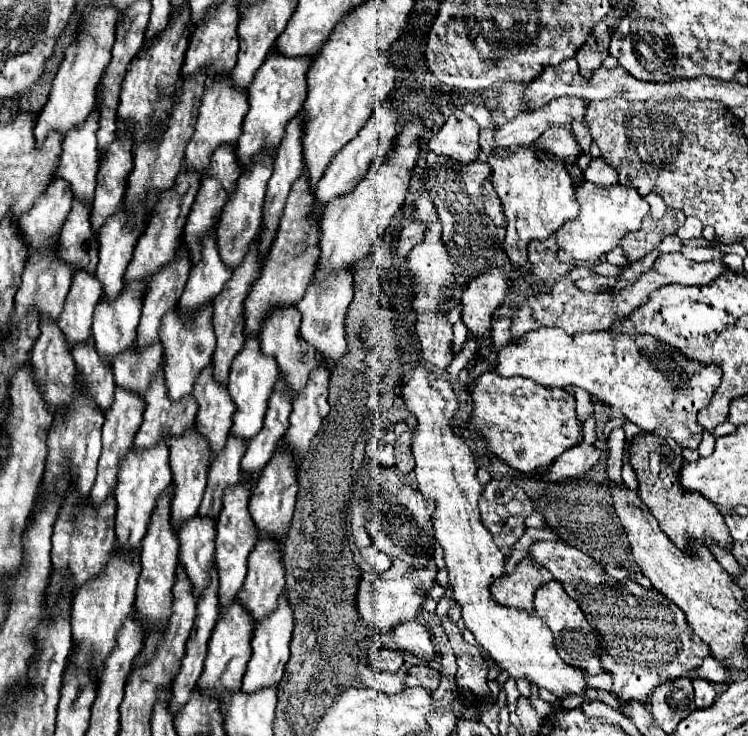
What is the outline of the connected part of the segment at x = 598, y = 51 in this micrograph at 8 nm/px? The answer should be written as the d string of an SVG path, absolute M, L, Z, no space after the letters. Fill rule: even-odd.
M590 35L588 41L578 49L576 53L576 61L578 61L578 67L580 67L580 73L584 77L590 77L600 65L602 61L608 57L608 47L604 43L598 41L598 37Z

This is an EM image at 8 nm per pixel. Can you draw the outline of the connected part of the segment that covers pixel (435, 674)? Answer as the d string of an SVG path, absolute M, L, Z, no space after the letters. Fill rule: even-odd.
M416 665L408 669L408 677L406 677L406 685L408 687L426 687L430 693L434 693L440 685L440 671L430 669L428 665Z

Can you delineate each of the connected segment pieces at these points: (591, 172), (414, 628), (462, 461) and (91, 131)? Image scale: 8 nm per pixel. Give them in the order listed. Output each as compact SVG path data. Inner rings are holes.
M602 157L592 159L590 167L584 171L584 179L596 185L616 185L618 183L618 173L614 167L610 167Z
M408 621L408 623L398 625L392 631L392 641L398 645L400 651L412 653L418 659L432 661L436 657L432 635L430 635L428 627L418 621Z
M424 365L412 367L410 379L402 385L402 399L408 411L416 417L412 431L412 453L416 459L414 475L420 493L436 503L434 531L444 551L450 585L456 603L462 607L462 619L470 629L478 645L492 657L500 671L506 671L514 679L528 679L538 689L554 693L558 699L568 695L580 695L592 701L586 693L584 669L566 665L556 653L554 637L550 629L534 613L520 613L492 601L488 587L504 575L506 557L494 545L490 531L482 525L478 513L478 499L482 485L476 479L476 459L464 437L452 431L452 419L458 411L458 399L450 381Z
M92 111L88 119L78 127L66 133L62 141L62 153L58 167L54 169L56 179L64 179L72 187L74 199L82 203L90 203L96 189L96 173L98 173L98 153L96 153L96 129L98 129L98 113Z

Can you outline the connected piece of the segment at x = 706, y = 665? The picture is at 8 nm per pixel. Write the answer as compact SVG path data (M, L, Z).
M706 657L702 661L702 665L698 669L694 669L694 677L700 677L700 679L706 679L710 683L724 683L724 681L730 681L730 675L728 675L728 669L716 661L714 657Z

